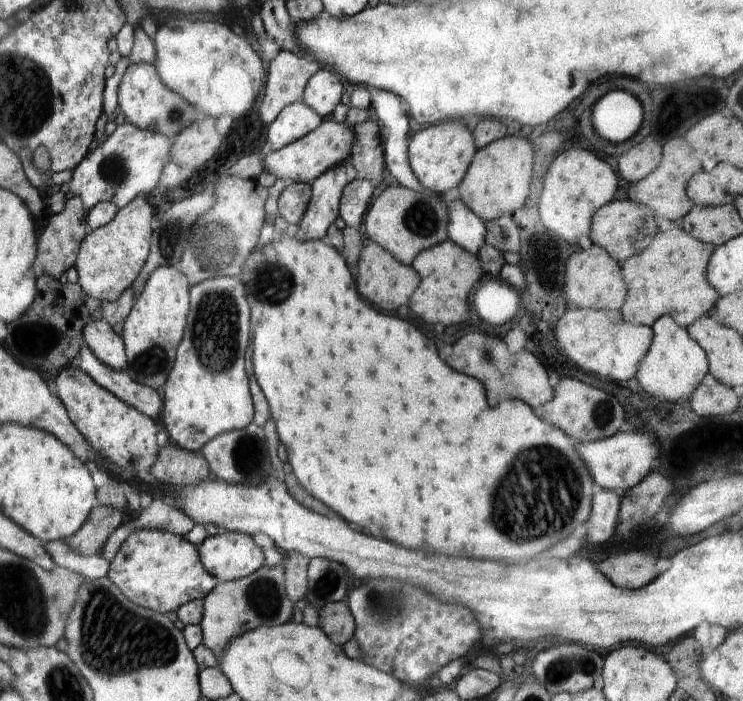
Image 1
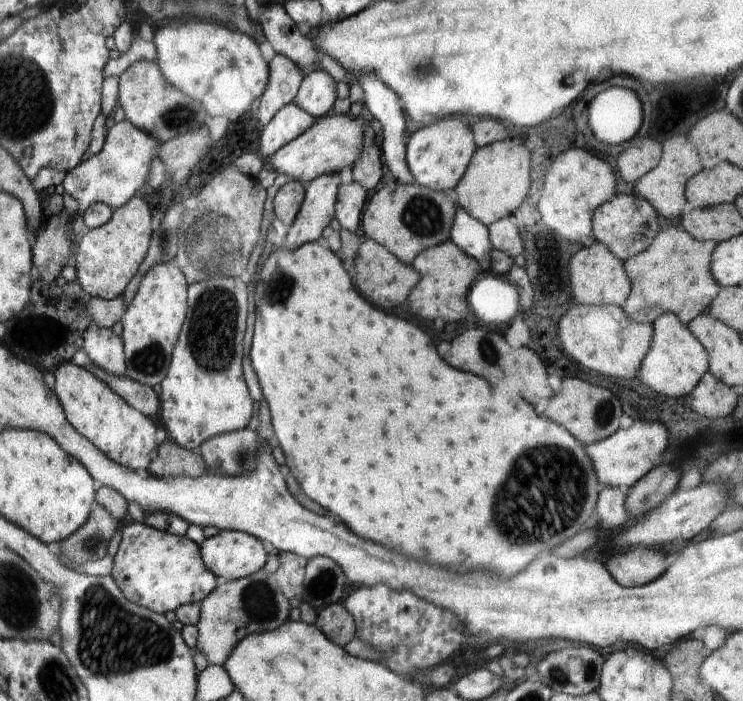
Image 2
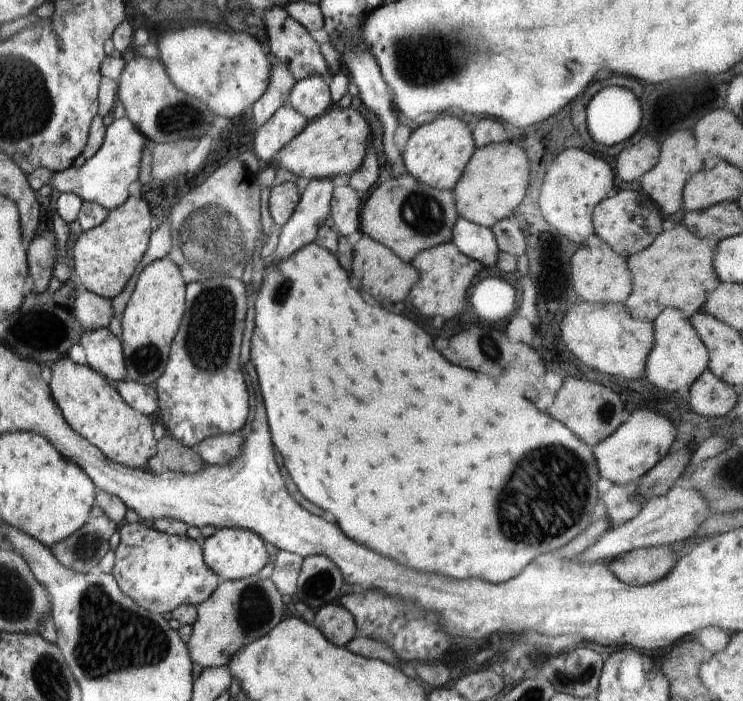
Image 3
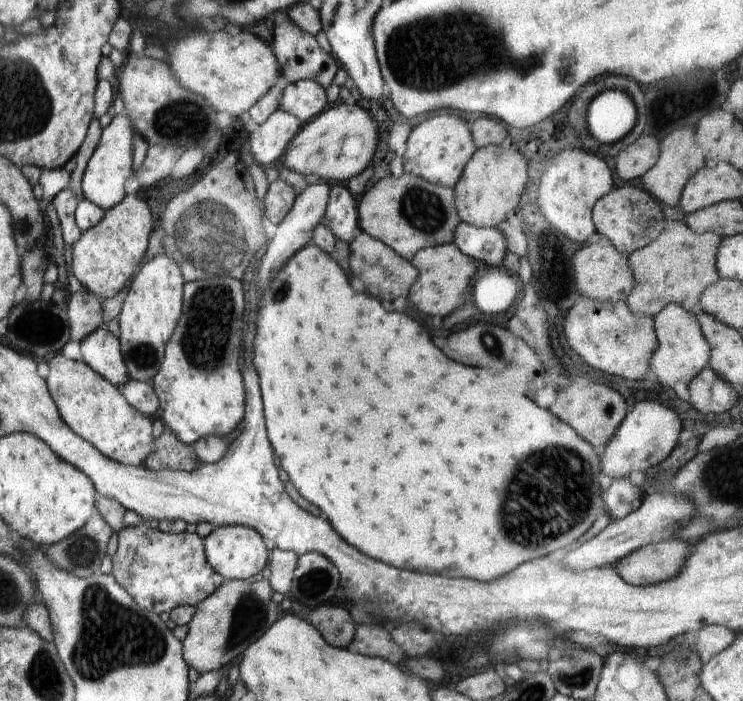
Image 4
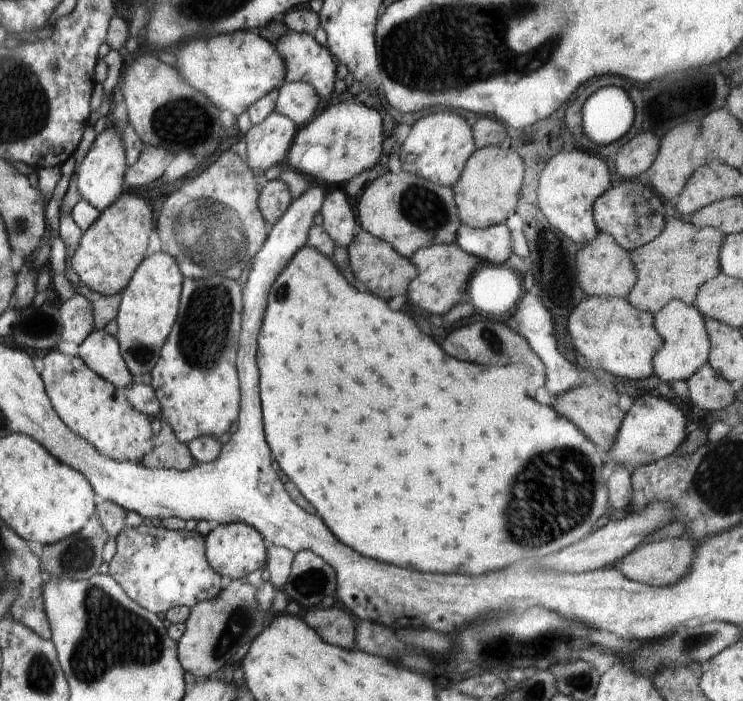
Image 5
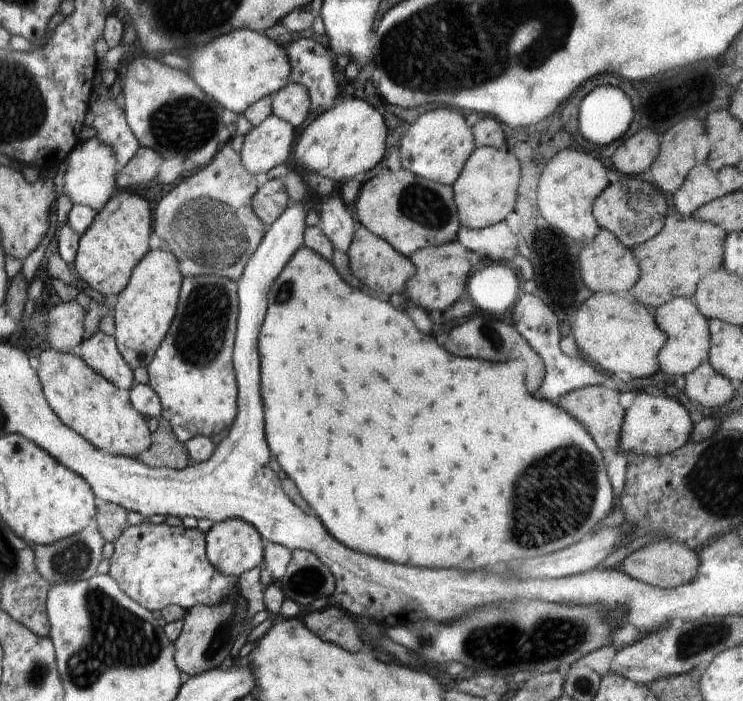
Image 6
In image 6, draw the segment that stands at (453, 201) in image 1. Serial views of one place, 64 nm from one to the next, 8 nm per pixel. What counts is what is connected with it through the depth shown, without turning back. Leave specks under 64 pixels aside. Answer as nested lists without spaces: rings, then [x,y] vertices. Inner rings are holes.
[[[503,221],[480,230],[460,227],[457,240],[471,252],[498,263],[498,260],[514,260],[514,256],[518,256],[520,236]]]

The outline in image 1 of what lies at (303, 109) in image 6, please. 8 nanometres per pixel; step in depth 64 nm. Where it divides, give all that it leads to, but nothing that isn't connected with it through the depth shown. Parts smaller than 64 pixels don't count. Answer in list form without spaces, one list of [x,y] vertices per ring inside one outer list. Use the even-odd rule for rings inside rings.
[[[328,68],[320,69],[305,86],[303,101],[321,117],[329,118],[340,103],[344,88],[339,76]]]

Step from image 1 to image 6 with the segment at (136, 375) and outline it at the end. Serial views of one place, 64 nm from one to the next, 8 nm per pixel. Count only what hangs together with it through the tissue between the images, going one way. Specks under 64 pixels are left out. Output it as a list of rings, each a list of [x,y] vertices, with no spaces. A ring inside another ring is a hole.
[[[158,248],[149,250],[134,266],[128,285],[116,296],[113,309],[116,325],[114,338],[118,351],[132,371],[147,368],[158,346],[164,341],[176,313],[182,282],[183,275],[174,254]]]

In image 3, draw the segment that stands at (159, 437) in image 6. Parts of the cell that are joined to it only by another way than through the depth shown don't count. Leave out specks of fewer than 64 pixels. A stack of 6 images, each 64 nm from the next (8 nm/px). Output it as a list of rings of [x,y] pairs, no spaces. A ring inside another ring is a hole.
[[[167,432],[157,442],[156,454],[147,462],[147,469],[156,474],[166,471],[197,473],[201,472],[204,465],[196,448],[184,446]]]

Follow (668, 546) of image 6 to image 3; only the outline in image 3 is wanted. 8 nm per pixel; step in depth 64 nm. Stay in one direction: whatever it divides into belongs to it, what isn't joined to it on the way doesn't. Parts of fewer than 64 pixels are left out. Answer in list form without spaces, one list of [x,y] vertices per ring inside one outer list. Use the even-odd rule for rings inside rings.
[[[648,547],[613,558],[607,567],[620,582],[642,586],[664,578],[676,561],[670,548]]]

